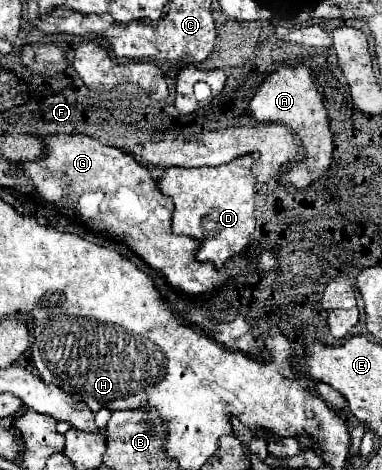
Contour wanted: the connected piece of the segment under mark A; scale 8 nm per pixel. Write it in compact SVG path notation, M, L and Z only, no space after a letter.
M305 65L297 67L279 67L273 71L257 89L253 99L249 101L249 115L257 119L259 123L283 123L293 129L293 133L301 139L303 149L305 149L305 159L293 165L285 173L285 183L283 185L293 185L297 189L307 187L309 183L315 181L317 175L323 175L325 165L331 163L333 155L333 135L329 131L329 117L327 109L323 105L321 93L313 85L311 69Z

